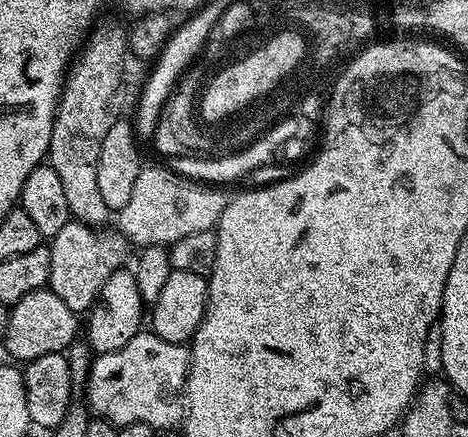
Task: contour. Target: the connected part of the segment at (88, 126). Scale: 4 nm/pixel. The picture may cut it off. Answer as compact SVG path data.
M97 22L92 30L86 36L86 42L81 46L78 54L73 58L67 75L64 76L64 90L60 92L60 100L56 106L56 116L52 122L52 132L50 133L50 145L48 146L47 166L54 169L54 173L58 173L59 179L62 181L64 196L66 197L66 205L70 205L70 216L75 222L85 223L88 227L97 229L103 228L107 219L110 219L110 212L106 205L106 200L102 198L102 192L98 189L98 157L102 153L102 141L106 141L106 133L110 133L110 125L117 123L125 114L124 112L124 55L126 59L126 48L128 46L128 37L125 28L119 27L116 23Z

